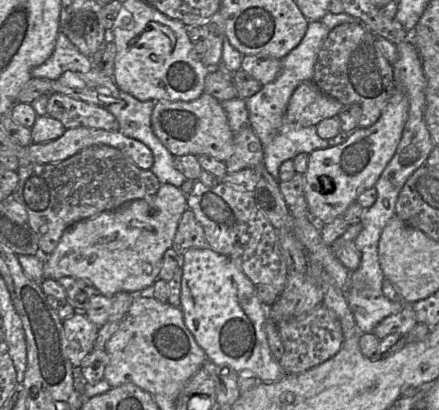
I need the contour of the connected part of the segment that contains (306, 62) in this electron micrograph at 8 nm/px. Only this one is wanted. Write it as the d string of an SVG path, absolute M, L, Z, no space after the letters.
M320 21L310 22L302 41L281 59L281 72L276 79L245 99L249 115L249 125L253 128L263 147L264 162L268 172L279 179L280 165L299 153L310 155L314 150L329 147L329 142L322 139L316 126L302 127L285 122L288 102L295 89L303 82L313 79L318 54L327 39L330 30Z

